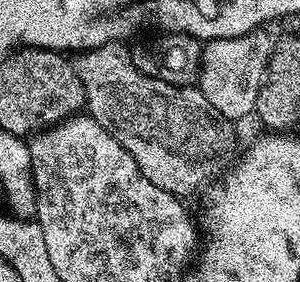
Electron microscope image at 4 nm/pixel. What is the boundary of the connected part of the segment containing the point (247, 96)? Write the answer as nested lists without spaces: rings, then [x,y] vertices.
[[[266,28],[254,29],[245,35],[204,44],[197,88],[232,123],[239,123],[242,117],[250,118],[255,112],[257,91],[263,86],[273,48],[273,40],[267,32]]]

